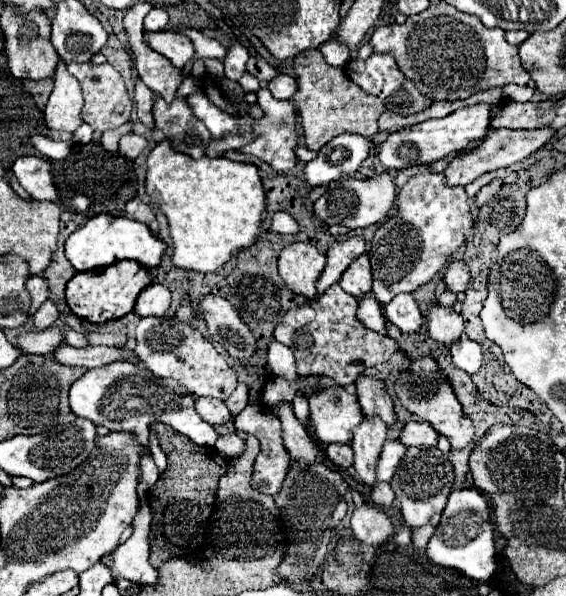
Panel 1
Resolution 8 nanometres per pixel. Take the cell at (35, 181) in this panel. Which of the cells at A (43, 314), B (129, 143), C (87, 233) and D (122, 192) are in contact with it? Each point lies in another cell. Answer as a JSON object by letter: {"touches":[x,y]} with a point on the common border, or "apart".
{"A":"apart","B":"apart","C":"apart","D":{"touches":[54,181]}}

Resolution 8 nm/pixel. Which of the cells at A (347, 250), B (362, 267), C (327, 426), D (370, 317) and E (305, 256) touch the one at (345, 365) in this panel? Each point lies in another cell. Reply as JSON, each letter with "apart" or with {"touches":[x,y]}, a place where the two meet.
{"A":{"touches":[328,288]},"B":{"touches":[346,292]},"C":{"touches":[342,386]},"D":{"touches":[365,324]},"E":{"touches":[310,299]}}

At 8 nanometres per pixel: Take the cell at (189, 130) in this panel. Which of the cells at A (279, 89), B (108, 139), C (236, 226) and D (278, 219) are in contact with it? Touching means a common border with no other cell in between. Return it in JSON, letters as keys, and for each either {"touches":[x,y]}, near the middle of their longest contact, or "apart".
{"A":"apart","B":"apart","C":{"touches":[183,152]},"D":"apart"}

